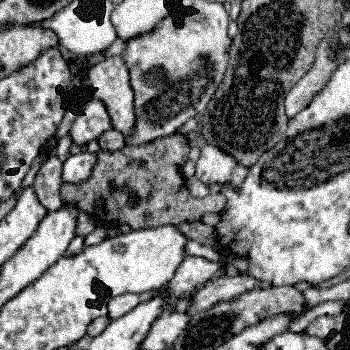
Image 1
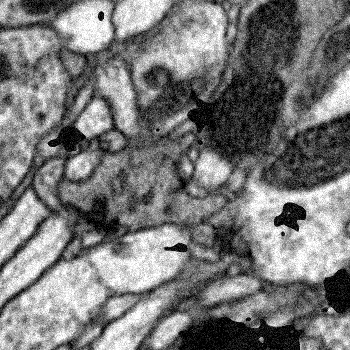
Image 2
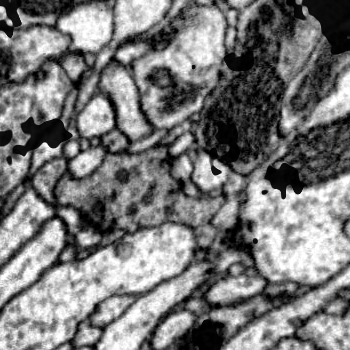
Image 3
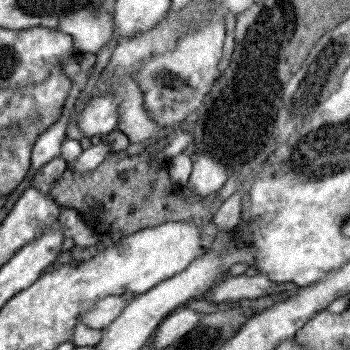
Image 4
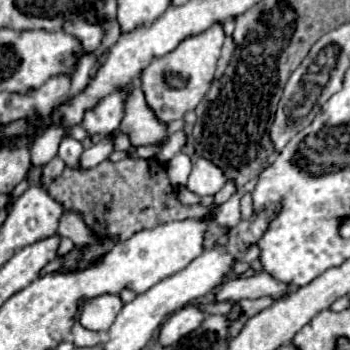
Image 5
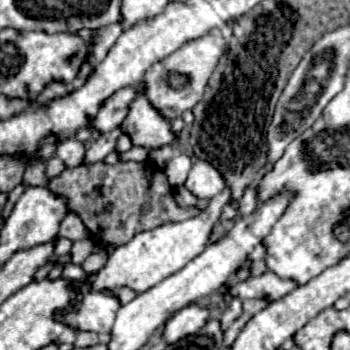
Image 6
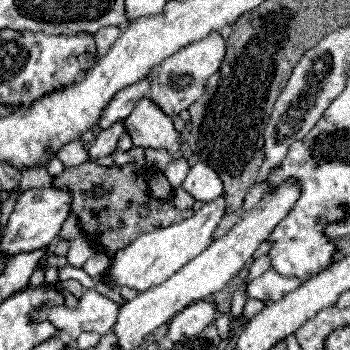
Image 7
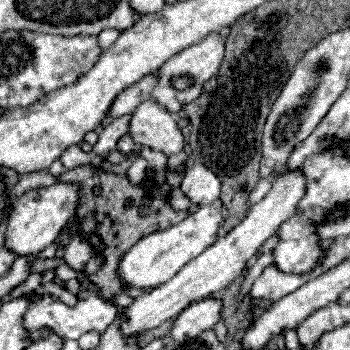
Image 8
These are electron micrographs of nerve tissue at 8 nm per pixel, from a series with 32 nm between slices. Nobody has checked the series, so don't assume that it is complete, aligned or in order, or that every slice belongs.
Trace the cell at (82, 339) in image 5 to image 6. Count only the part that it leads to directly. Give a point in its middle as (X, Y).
(83, 339)

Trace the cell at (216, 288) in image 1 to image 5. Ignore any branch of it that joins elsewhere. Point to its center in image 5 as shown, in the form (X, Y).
(239, 288)

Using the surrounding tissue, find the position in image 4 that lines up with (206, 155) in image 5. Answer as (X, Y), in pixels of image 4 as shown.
(206, 155)

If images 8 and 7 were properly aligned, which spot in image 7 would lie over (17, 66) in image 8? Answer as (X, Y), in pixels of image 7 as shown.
(17, 66)

